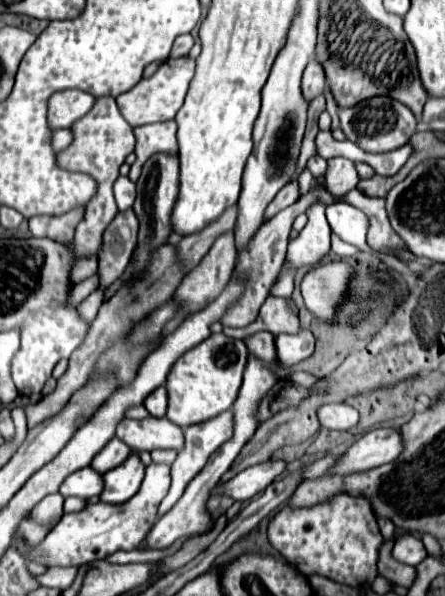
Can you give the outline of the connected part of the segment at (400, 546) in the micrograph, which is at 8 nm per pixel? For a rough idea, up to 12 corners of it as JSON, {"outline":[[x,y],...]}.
{"outline":[[401,535],[391,553],[399,563],[419,565],[427,557],[421,539]]}

